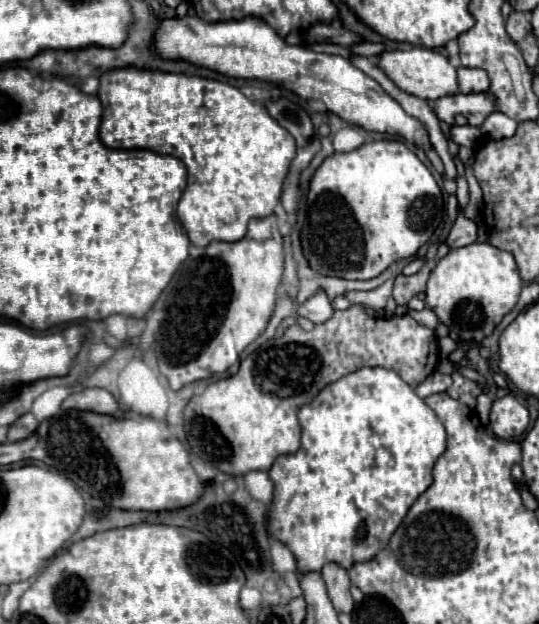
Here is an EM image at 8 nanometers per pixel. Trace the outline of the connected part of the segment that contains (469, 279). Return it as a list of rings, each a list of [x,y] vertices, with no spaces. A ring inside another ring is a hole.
[[[473,242],[469,246],[449,250],[449,254],[437,262],[427,282],[425,300],[437,318],[457,332],[459,338],[481,342],[495,330],[503,316],[515,308],[521,288],[523,280],[513,254],[487,242]]]

